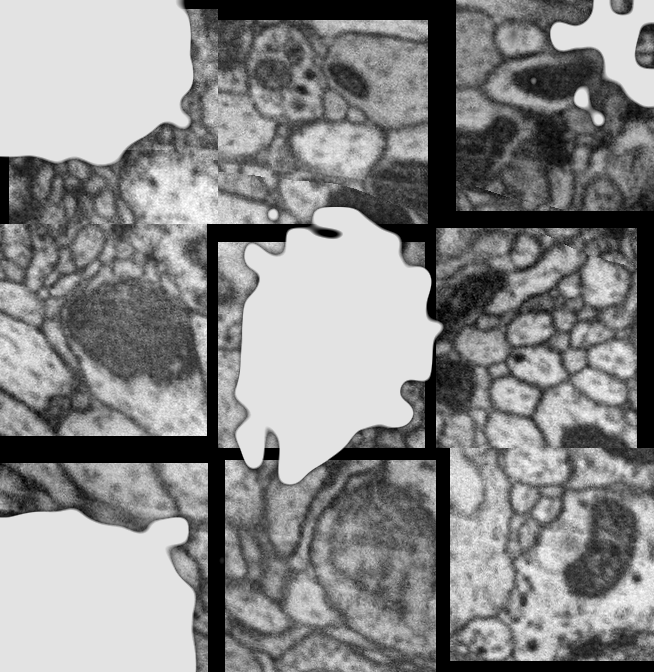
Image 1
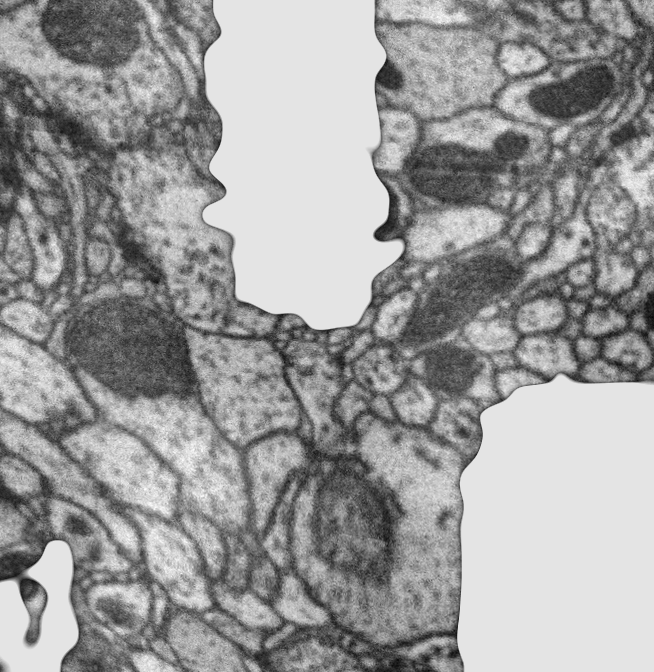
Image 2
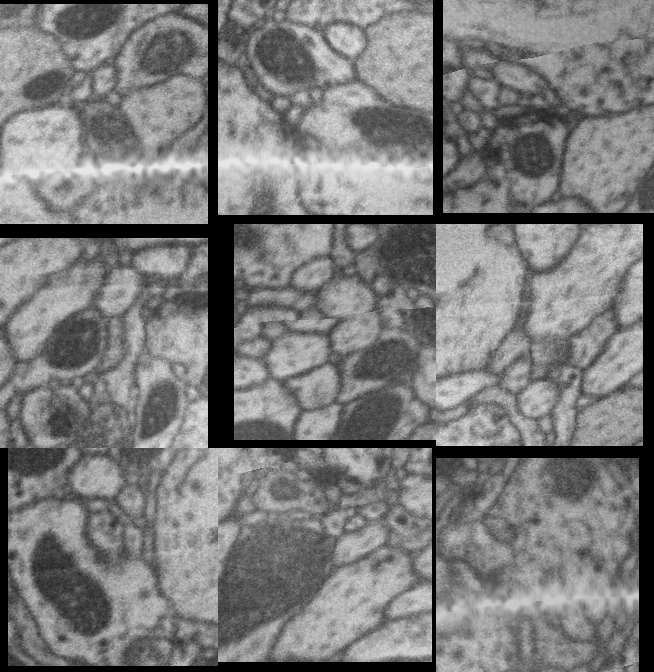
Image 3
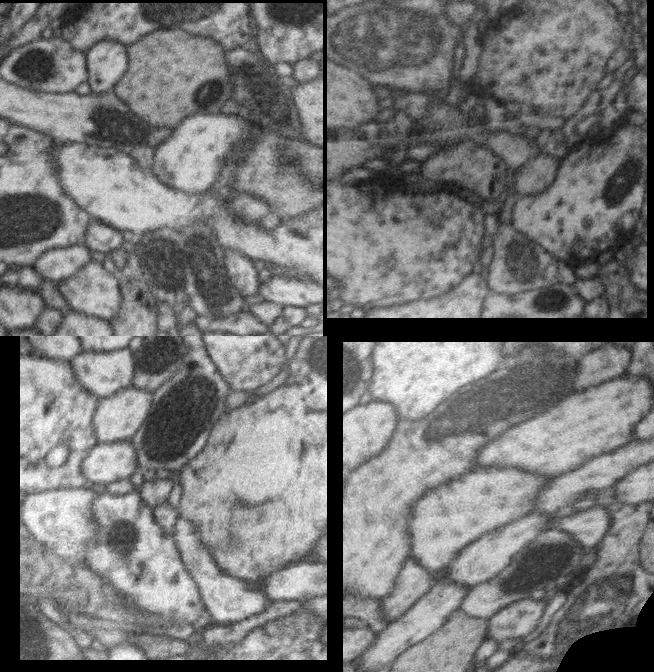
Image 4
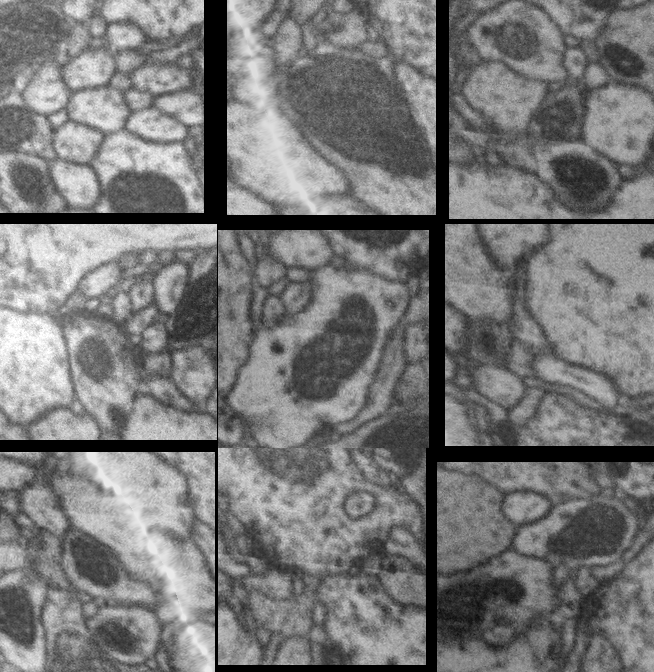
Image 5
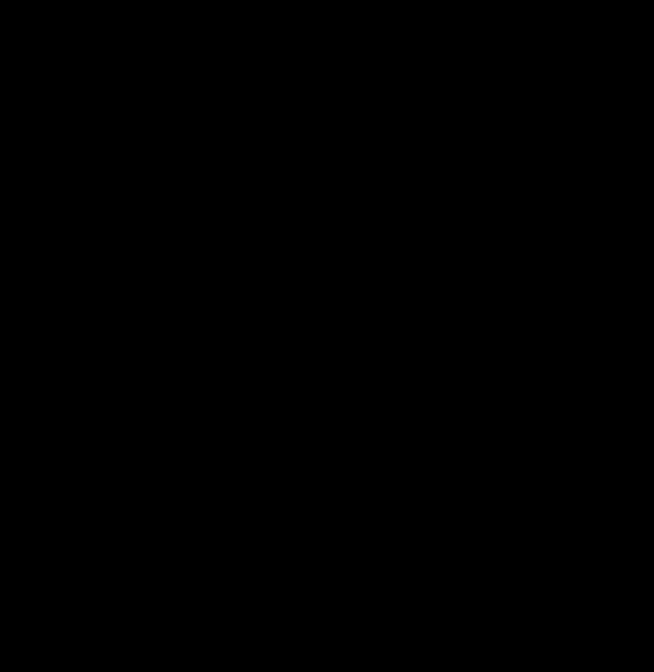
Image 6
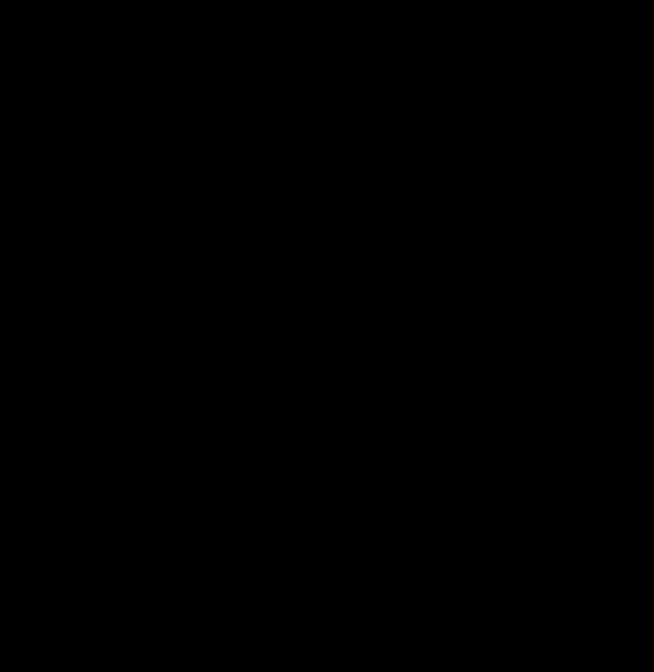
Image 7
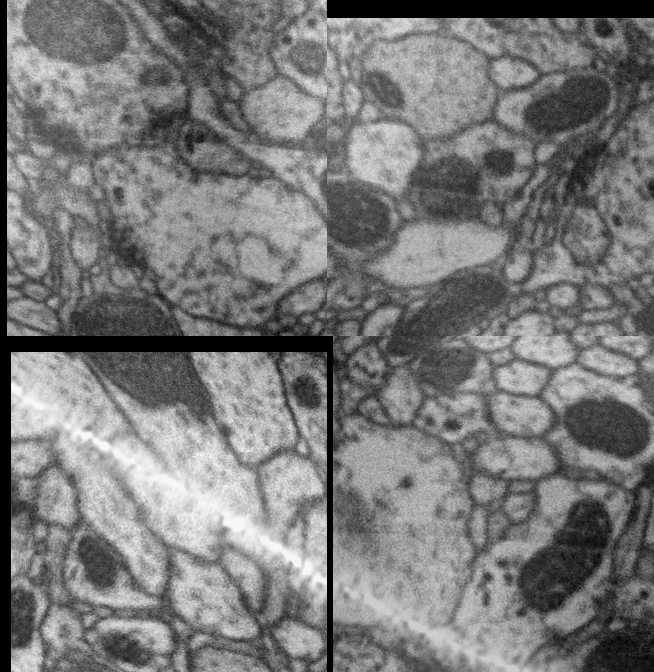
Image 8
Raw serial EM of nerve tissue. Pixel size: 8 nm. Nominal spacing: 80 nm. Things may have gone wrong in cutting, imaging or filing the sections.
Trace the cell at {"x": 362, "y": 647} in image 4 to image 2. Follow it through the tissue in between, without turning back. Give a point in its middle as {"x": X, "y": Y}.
{"x": 247, "y": 608}

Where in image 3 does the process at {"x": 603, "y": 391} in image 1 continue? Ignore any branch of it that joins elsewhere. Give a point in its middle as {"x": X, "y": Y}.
{"x": 240, "y": 371}

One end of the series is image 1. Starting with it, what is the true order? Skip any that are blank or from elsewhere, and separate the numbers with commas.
1, 2, 8, 5, 3, 4

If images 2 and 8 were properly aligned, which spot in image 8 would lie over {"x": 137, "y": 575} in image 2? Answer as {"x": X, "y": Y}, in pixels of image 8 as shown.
{"x": 151, "y": 608}

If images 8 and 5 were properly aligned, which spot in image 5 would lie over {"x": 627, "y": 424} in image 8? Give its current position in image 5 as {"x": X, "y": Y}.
{"x": 164, "y": 198}

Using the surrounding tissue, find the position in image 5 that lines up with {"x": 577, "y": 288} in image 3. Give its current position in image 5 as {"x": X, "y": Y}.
{"x": 474, "y": 273}

